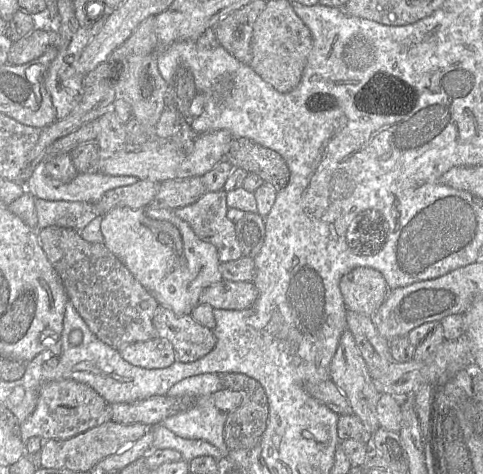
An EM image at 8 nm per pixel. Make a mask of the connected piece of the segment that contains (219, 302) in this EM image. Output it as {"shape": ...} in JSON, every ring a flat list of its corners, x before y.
{"shape":[[222,279,205,288,199,304,209,304,214,309,245,310,253,306,259,292,253,282,232,282]]}

